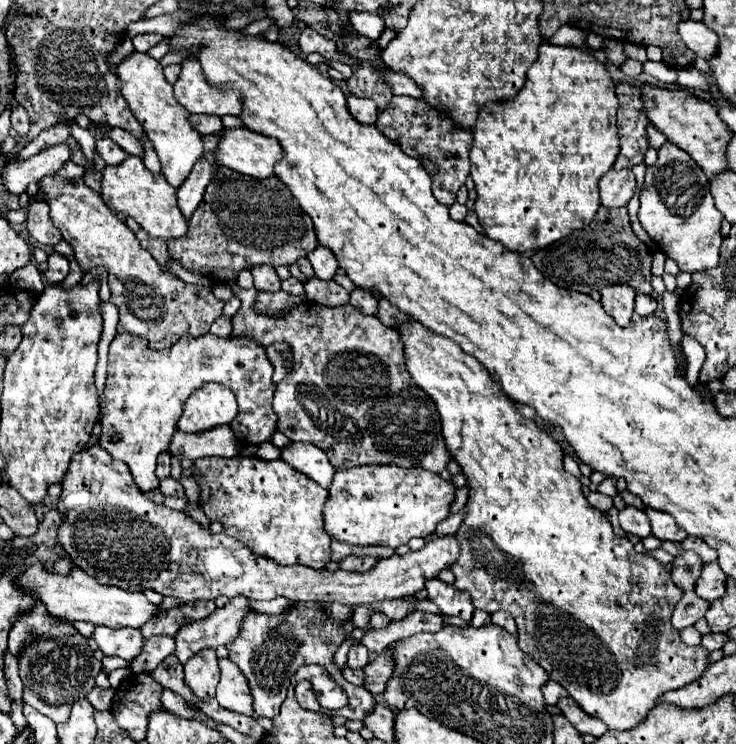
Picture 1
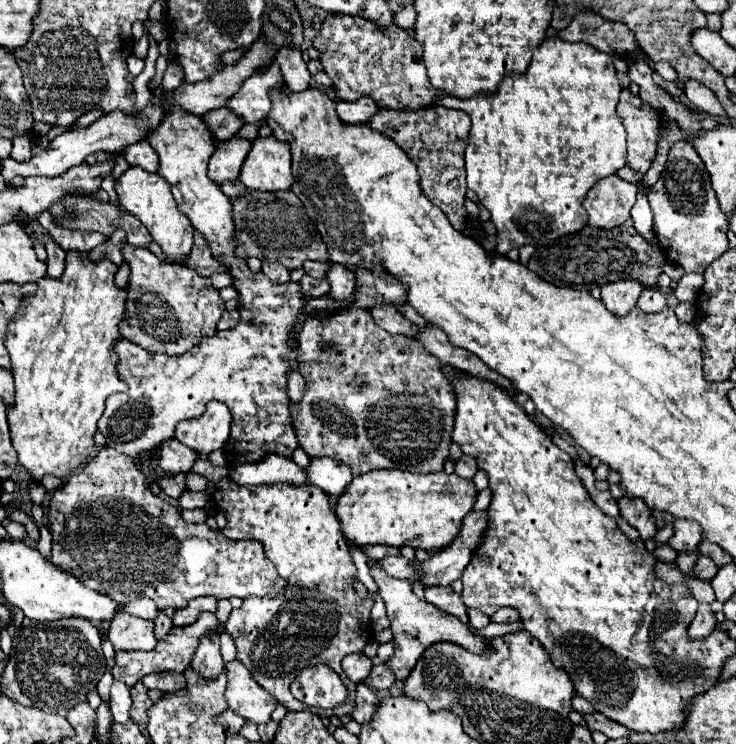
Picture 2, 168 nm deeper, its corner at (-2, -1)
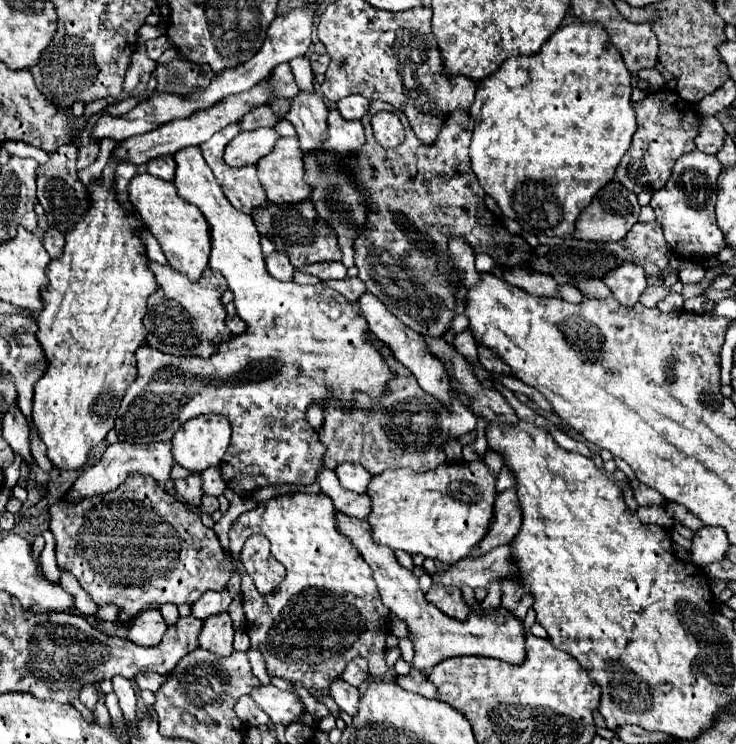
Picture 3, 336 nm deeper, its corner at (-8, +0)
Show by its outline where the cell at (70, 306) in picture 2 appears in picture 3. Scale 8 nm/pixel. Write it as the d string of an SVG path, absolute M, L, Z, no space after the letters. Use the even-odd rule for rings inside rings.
M102 177L94 179L90 185L88 185L88 197L90 197L90 205L88 205L88 211L84 213L82 221L78 221L72 231L66 233L66 245L64 245L64 251L60 257L52 259L52 263L48 265L46 269L46 277L48 277L48 285L44 289L44 309L42 313L38 313L38 341L44 349L44 355L48 359L48 369L46 373L38 379L36 387L34 387L34 425L38 429L38 435L40 439L46 443L48 447L48 459L58 467L58 469L80 469L84 467L86 463L86 457L88 457L88 451L92 447L96 447L98 443L104 441L104 437L108 435L110 429L114 429L114 419L116 419L116 411L120 407L120 401L126 393L126 389L132 385L132 381L136 379L136 349L140 345L146 343L146 329L144 329L144 311L146 311L146 301L148 297L158 289L158 283L156 283L156 277L152 275L150 267L148 267L148 257L146 257L146 245L144 241L140 239L140 231L144 231L144 223L138 219L136 211L128 213L124 209L124 205L116 199L116 187L114 183L110 187L104 185Z

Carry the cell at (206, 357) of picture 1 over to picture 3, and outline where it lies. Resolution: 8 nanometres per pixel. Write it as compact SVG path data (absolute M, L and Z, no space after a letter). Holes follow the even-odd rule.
M200 147L180 149L174 159L178 165L174 177L178 195L196 205L206 217L212 231L210 267L224 275L230 291L234 293L238 317L248 323L248 329L244 335L221 343L218 353L208 359L172 357L158 349L152 349L150 345L142 345L136 353L138 377L128 387L122 399L114 429L120 441L144 445L152 441L170 441L174 437L174 431L180 429L182 423L200 413L222 415L228 417L232 425L232 441L228 451L224 453L220 471L226 487L232 489L236 495L250 497L254 491L268 485L276 487L314 483L320 467L324 467L324 445L320 443L318 433L306 421L308 407L326 407L330 403L344 411L350 411L356 405L354 391L364 391L370 397L382 397L386 395L388 381L394 377L394 373L382 359L380 349L368 337L368 323L364 323L364 317L360 315L360 307L356 307L356 303L346 301L344 295L326 287L324 283L282 283L268 275L260 249L260 233L254 225L254 219L242 211L236 211L228 203L212 171L208 169L208 163L204 163Z

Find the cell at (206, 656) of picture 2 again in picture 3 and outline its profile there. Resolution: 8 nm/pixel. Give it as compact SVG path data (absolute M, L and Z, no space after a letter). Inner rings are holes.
M230 613L212 615L204 619L204 627L198 637L202 649L208 649L216 655L230 655L234 651L232 639L234 639L234 625Z

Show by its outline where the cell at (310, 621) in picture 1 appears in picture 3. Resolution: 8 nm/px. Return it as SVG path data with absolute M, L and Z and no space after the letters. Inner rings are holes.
M294 493L260 503L254 511L242 513L230 527L230 553L234 559L240 557L244 541L260 533L272 543L272 555L286 567L286 579L276 589L274 597L242 597L246 607L246 633L250 635L252 647L262 651L268 673L280 675L290 683L304 683L306 689L314 687L326 695L330 681L340 677L354 657L364 657L372 675L383 676L388 671L384 661L388 607L380 603L368 563L364 563L356 547L336 531L334 515L336 509L328 495Z

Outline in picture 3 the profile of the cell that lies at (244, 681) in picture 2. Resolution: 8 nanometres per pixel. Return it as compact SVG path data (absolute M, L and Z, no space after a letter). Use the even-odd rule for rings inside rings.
M260 685L250 695L270 715L272 723L282 723L282 725L298 723L306 713L304 703L296 693L280 691L274 685Z

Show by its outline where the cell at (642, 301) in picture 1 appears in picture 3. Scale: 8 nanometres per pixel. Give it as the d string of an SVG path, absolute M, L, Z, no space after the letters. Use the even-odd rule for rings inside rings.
M648 285L646 289L644 289L644 295L640 295L640 303L644 305L644 307L654 307L660 299L664 299L666 295L668 295L670 291L668 291L668 287L664 287L664 285Z

